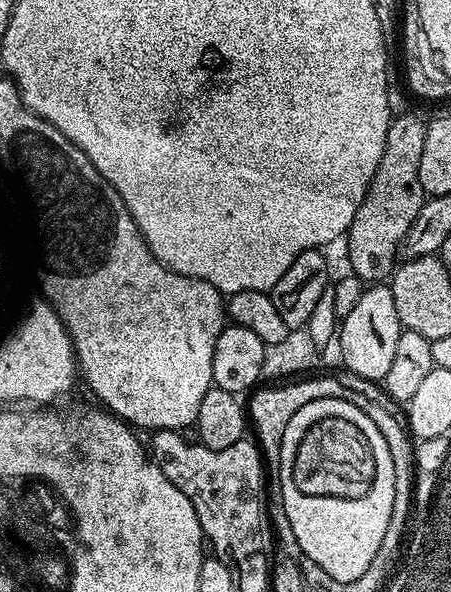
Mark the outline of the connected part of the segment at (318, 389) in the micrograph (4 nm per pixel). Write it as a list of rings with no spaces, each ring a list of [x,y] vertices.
[[[313,376],[310,380],[305,378],[293,378],[288,382],[277,382],[274,388],[258,387],[256,391],[248,397],[247,416],[251,421],[251,428],[257,431],[255,443],[261,449],[261,454],[265,462],[265,471],[268,473],[267,480],[270,485],[280,485],[279,478],[279,450],[283,442],[283,430],[287,430],[287,422],[291,422],[292,416],[302,408],[307,406],[307,402],[315,402],[319,398],[339,398],[343,402],[351,402],[379,426],[379,434],[387,442],[387,450],[393,448],[391,463],[395,466],[395,488],[404,488],[405,491],[413,492],[415,482],[409,478],[409,450],[413,447],[415,440],[408,427],[392,412],[394,409],[388,403],[380,404],[373,396],[368,396],[365,392],[356,392],[353,388],[348,388],[341,380],[336,380],[333,376]]]

